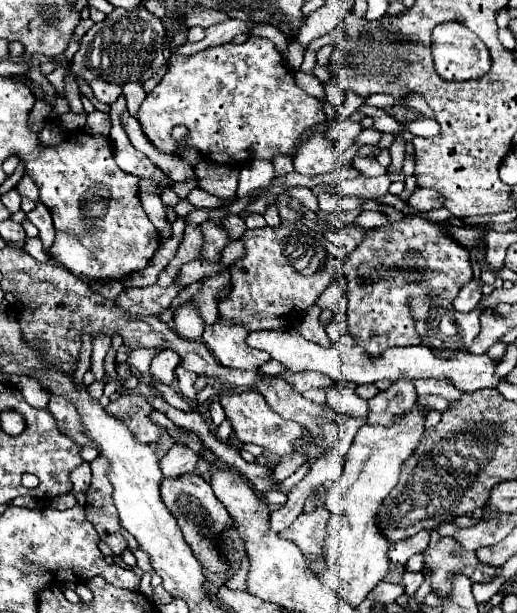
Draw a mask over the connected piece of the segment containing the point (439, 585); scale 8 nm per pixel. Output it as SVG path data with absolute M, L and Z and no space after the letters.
M430 533L430 547L424 551L424 567L432 569L432 591L446 597L452 589L452 573L464 573L474 583L486 583L496 575L494 567L482 565L472 551L462 549L452 537Z

